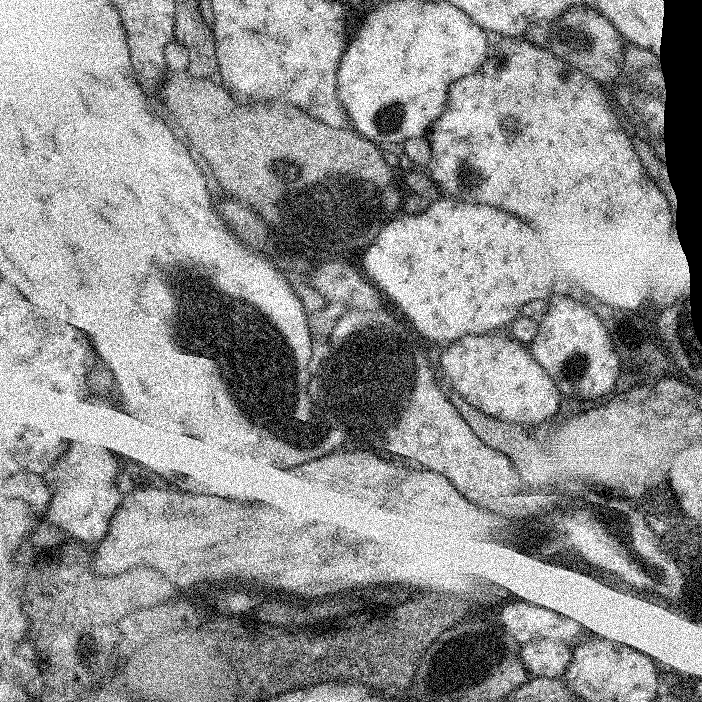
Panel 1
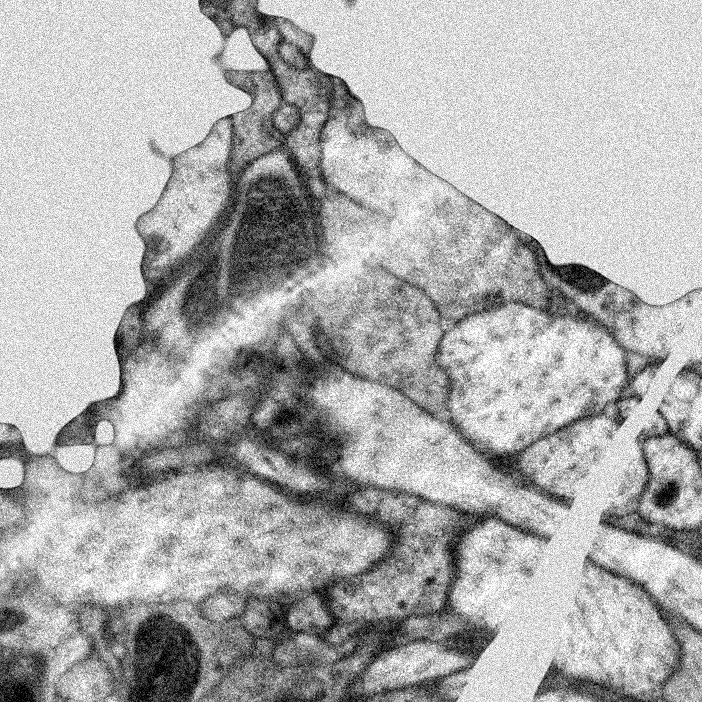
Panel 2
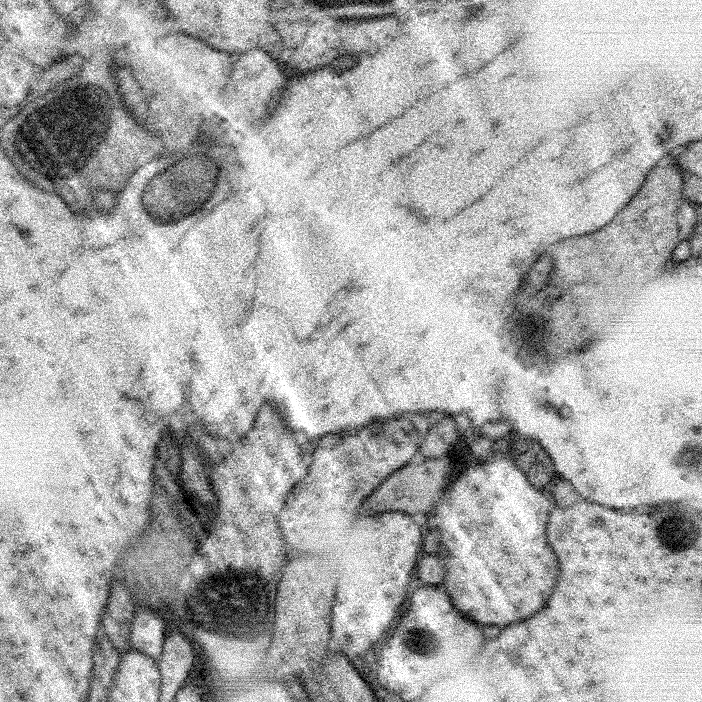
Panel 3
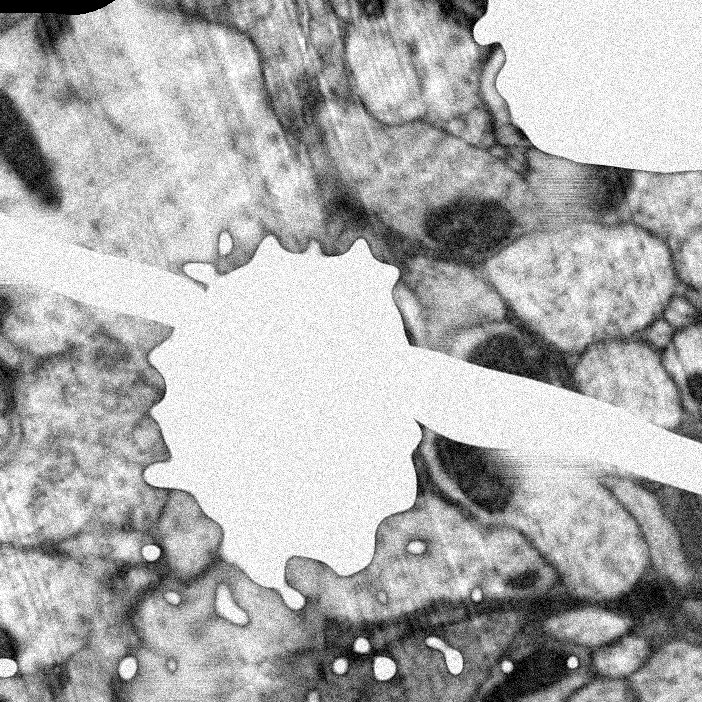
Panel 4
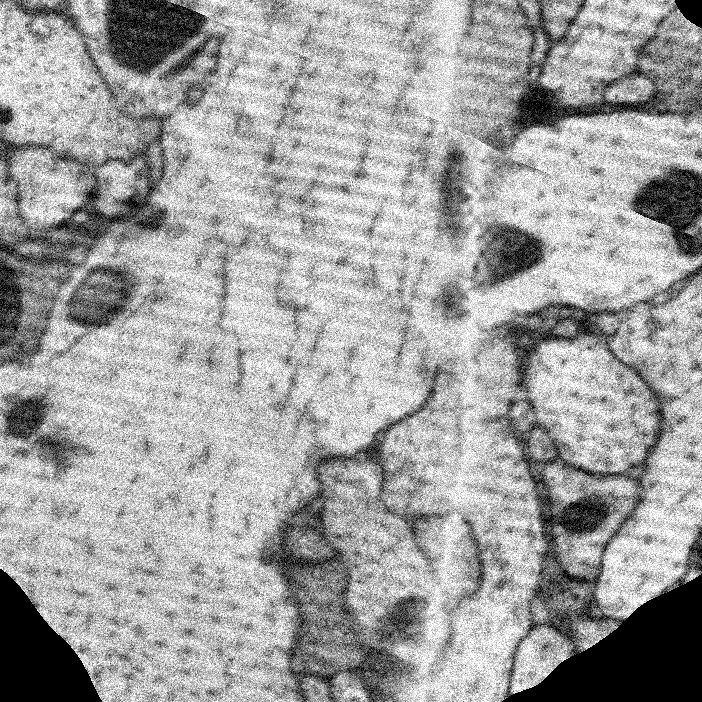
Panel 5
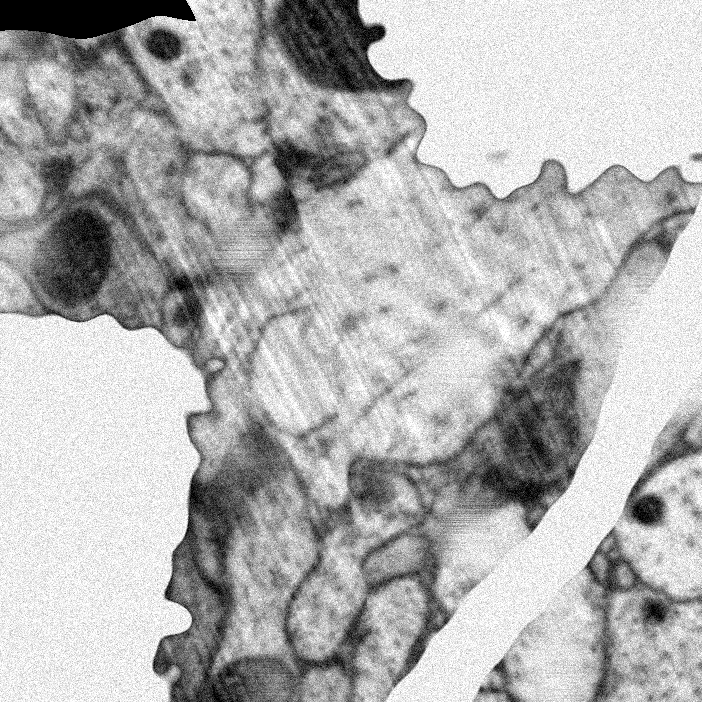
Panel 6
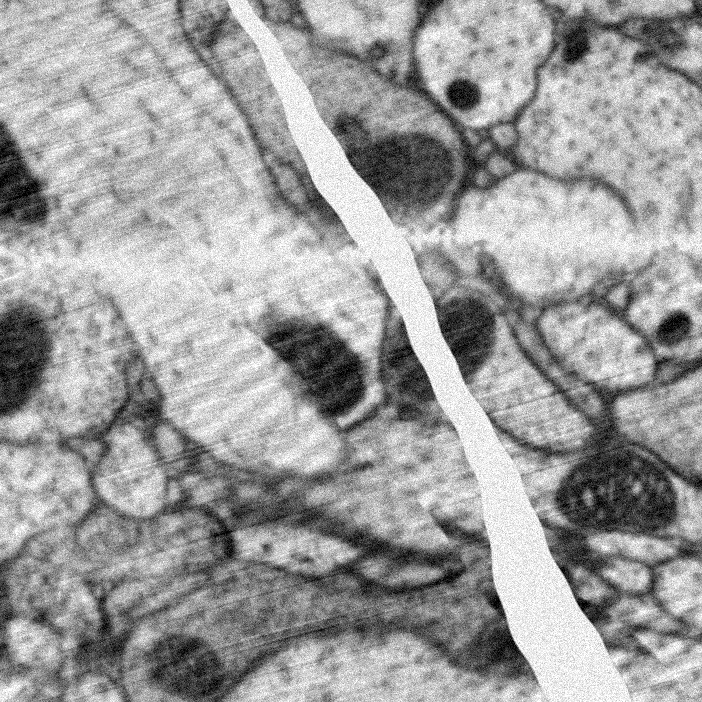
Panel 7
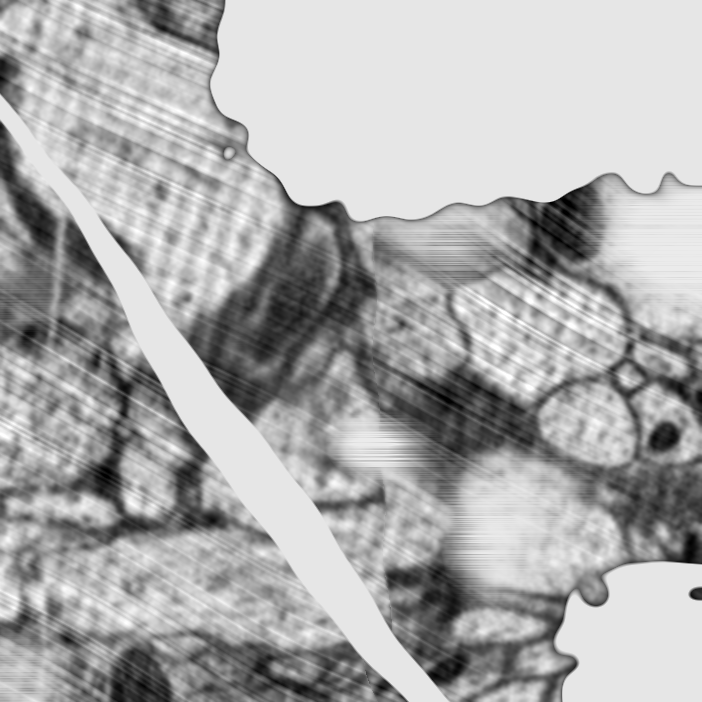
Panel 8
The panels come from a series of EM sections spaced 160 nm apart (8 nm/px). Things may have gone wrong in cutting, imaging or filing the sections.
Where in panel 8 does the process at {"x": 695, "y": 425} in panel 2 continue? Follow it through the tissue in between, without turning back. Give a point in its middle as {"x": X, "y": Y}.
{"x": 659, "y": 362}

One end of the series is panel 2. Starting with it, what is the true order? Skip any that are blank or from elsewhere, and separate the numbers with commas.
2, 8, 4, 1, 7, 6, 3, 5

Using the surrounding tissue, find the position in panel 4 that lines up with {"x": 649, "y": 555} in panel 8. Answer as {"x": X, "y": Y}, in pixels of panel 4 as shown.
{"x": 678, "y": 563}

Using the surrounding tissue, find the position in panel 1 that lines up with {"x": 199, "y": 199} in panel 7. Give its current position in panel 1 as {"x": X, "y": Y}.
{"x": 154, "y": 221}

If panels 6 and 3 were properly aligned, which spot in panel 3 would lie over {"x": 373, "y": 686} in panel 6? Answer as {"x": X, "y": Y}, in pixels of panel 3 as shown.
{"x": 349, "y": 588}

